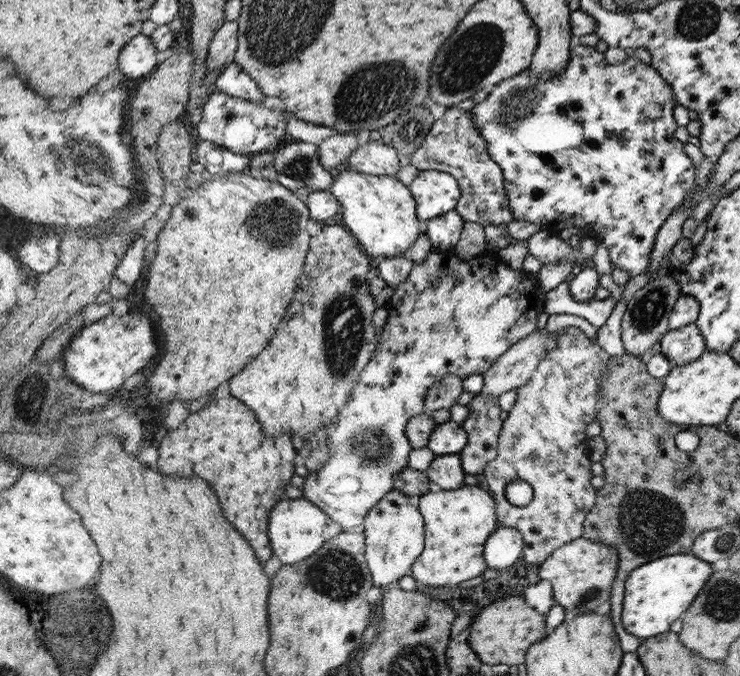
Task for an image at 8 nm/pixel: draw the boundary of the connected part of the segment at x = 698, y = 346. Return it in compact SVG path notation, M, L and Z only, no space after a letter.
M695 323L669 330L661 337L661 352L673 366L682 366L696 360L706 351L706 343Z

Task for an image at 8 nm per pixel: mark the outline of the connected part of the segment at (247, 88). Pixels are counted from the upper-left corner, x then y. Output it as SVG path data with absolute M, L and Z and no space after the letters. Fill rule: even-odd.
M232 59L231 62L223 69L221 76L217 80L219 90L228 93L252 103L262 103L268 98L262 95L256 82L242 70Z

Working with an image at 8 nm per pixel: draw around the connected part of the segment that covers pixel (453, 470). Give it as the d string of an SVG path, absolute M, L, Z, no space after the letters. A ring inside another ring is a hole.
M457 454L436 455L424 473L434 488L452 490L465 485L465 472L461 465L461 458Z

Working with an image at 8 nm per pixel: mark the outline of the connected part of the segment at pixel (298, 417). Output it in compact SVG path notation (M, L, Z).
M324 225L320 234L314 236L312 242L309 243L308 256L305 259L304 274L301 275L300 282L297 283L296 295L291 303L290 310L281 320L280 326L277 328L273 339L265 346L265 350L260 355L252 359L236 376L229 380L229 395L237 397L238 400L244 401L249 408L252 408L257 413L258 419L264 425L266 437L276 437L291 432L293 436L300 436L302 440L307 440L321 424L326 424L326 427L332 426L332 423L338 420L341 410L346 404L347 399L356 388L361 373L365 370L370 359L376 354L376 327L372 326L372 314L376 310L374 300L368 292L367 274L370 270L370 260L368 256L360 250L358 241L349 229L343 225Z

